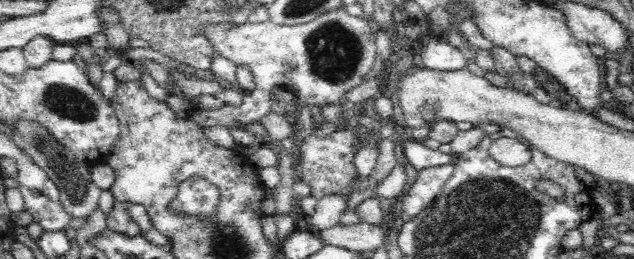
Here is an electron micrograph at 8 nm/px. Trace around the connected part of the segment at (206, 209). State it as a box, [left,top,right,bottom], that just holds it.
[172,177,219,218]

